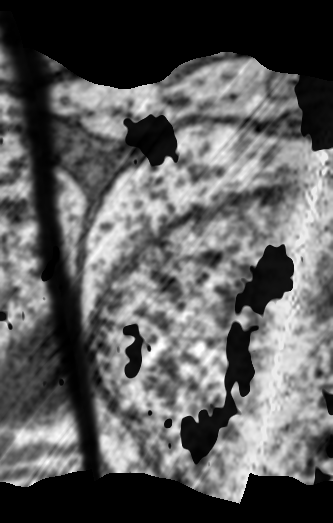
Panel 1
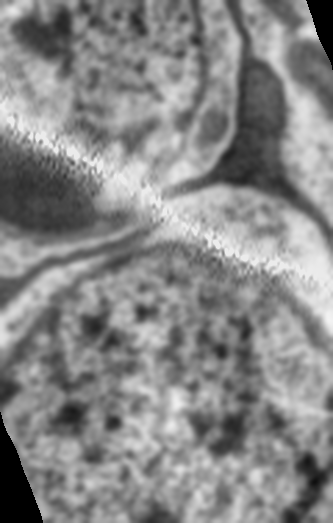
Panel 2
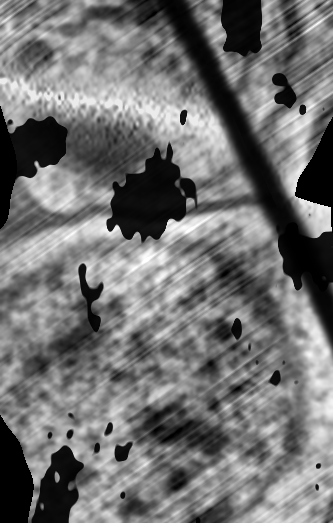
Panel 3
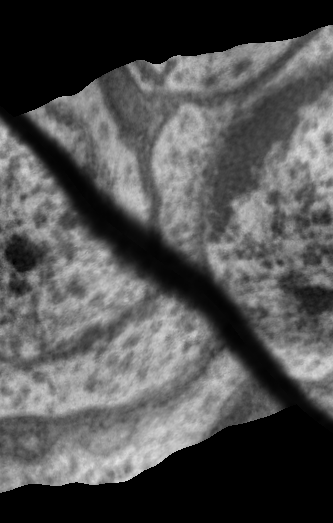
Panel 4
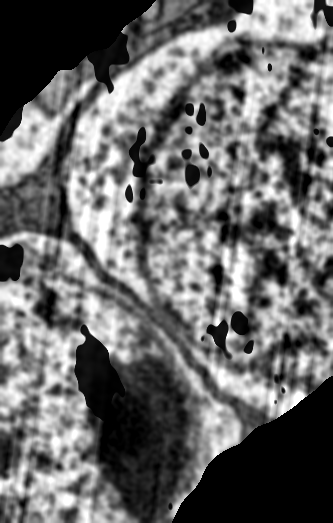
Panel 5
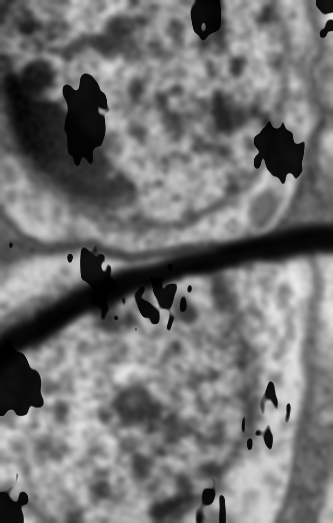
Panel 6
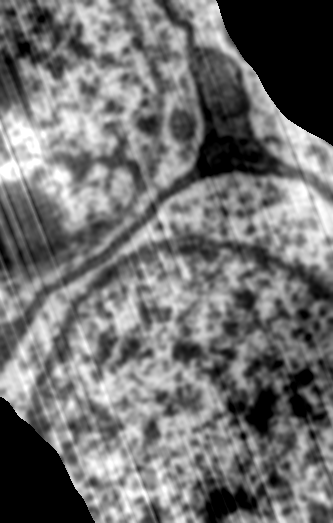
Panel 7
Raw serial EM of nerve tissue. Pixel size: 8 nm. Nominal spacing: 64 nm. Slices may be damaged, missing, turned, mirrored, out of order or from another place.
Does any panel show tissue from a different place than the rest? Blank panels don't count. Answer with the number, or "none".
none

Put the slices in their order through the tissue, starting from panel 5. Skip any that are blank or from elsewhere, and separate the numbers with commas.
5, 2, 7, 1, 3, 6, 4

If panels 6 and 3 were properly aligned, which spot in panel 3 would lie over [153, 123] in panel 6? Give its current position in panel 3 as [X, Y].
[162, 86]

